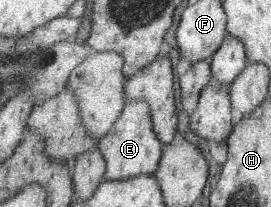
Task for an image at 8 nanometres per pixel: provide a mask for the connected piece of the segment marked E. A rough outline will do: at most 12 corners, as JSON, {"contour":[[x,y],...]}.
{"contour":[[145,99],[97,146],[105,181],[155,173],[163,143]]}

